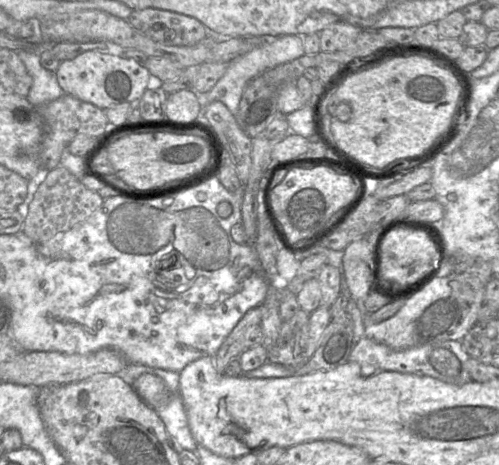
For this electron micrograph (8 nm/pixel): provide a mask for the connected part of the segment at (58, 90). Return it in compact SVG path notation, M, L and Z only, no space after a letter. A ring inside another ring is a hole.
M31 49L16 50L16 52L32 77L32 86L26 98L34 107L42 107L65 94L57 81L56 74L41 65L37 52Z

